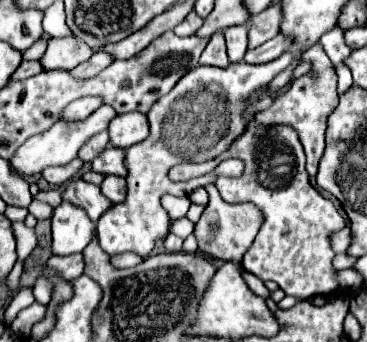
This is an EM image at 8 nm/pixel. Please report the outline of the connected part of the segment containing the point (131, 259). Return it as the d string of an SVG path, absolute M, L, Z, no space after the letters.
M126 252L126 254L118 254L118 256L112 256L112 266L114 268L132 268L132 266L138 266L143 258L132 254L132 252Z

